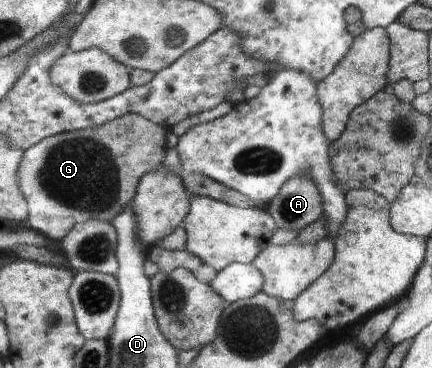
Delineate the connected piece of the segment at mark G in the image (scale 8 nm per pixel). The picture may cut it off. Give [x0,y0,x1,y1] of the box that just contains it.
[20,113,167,243]

